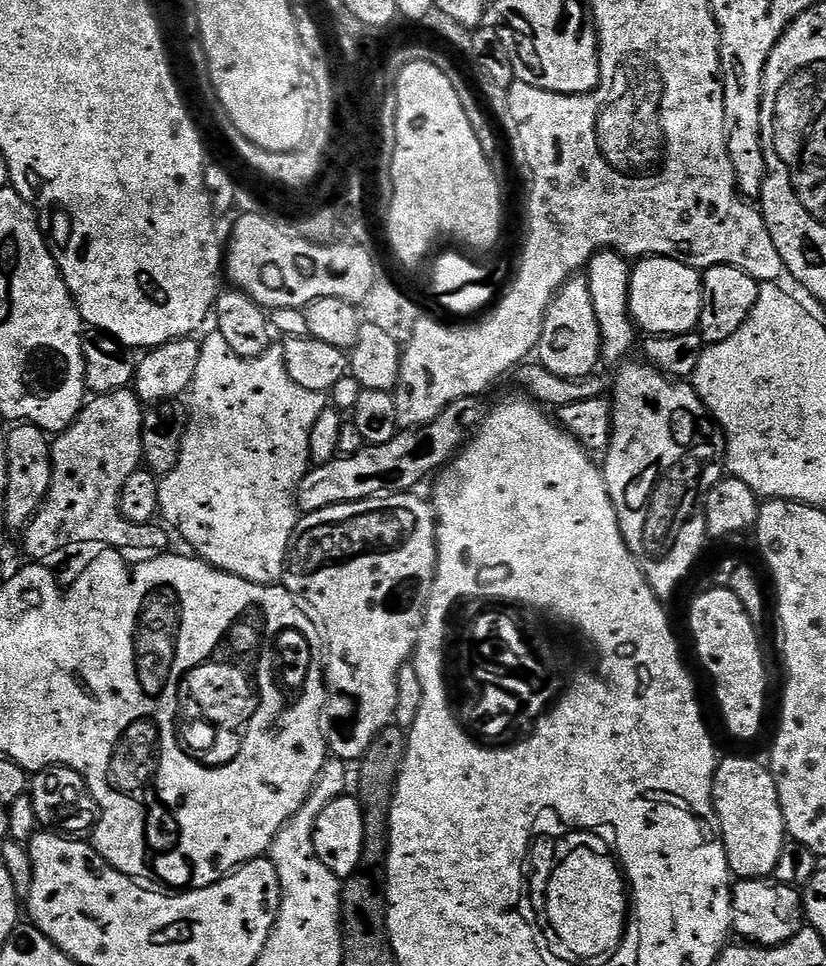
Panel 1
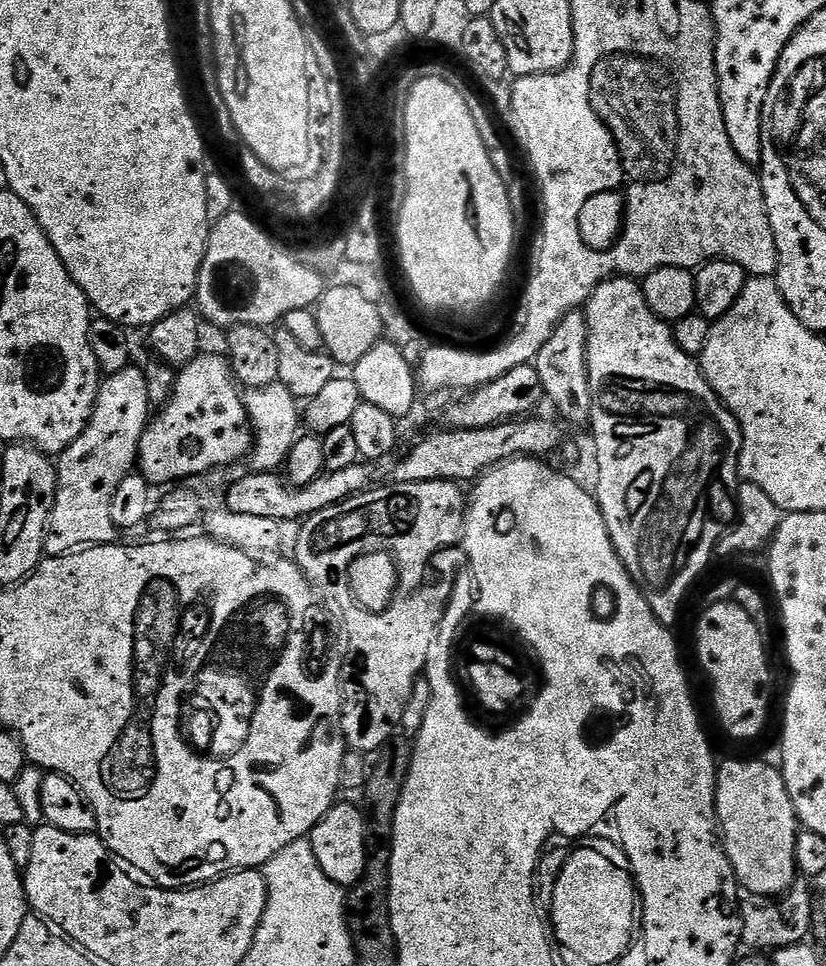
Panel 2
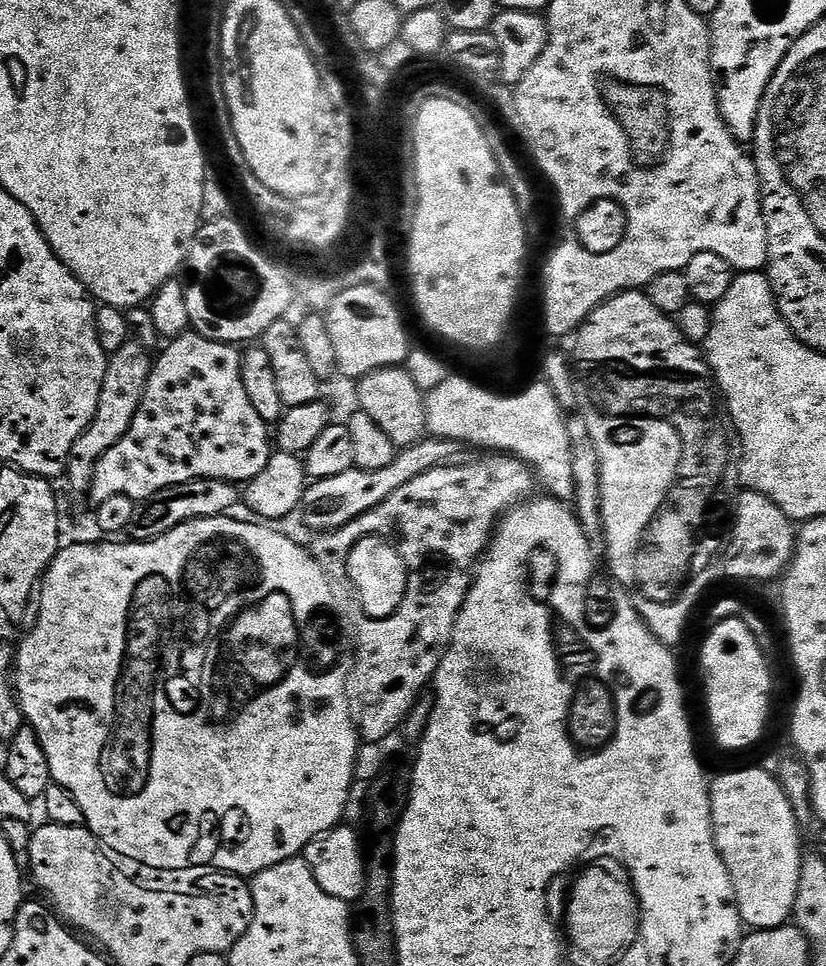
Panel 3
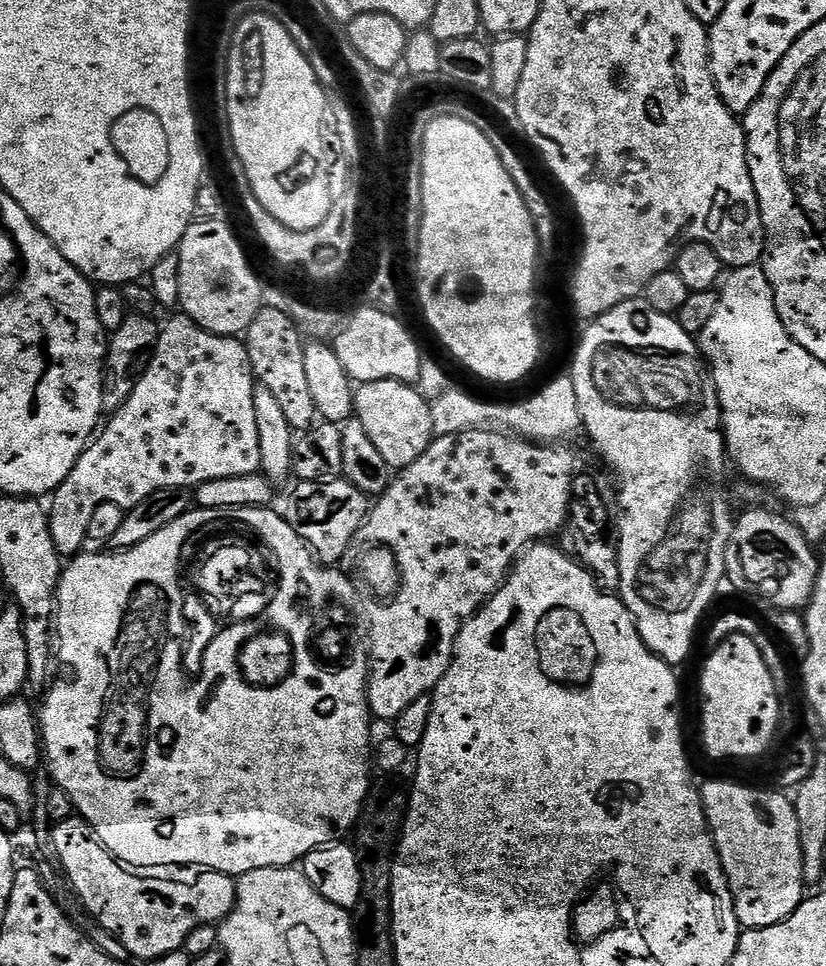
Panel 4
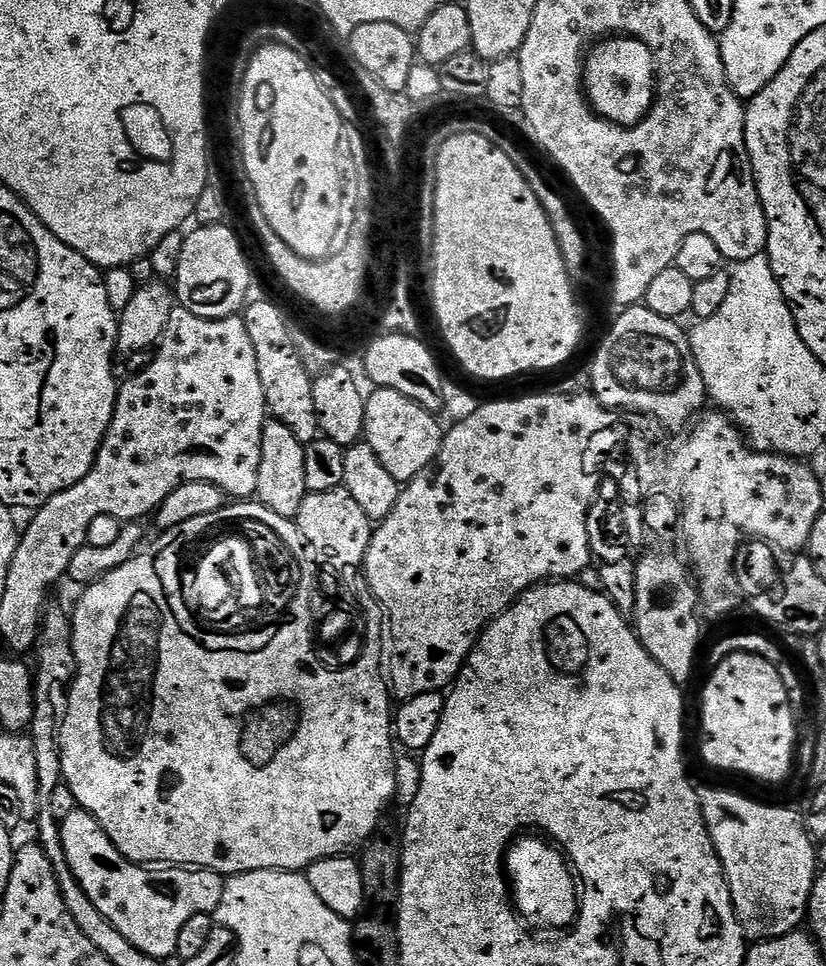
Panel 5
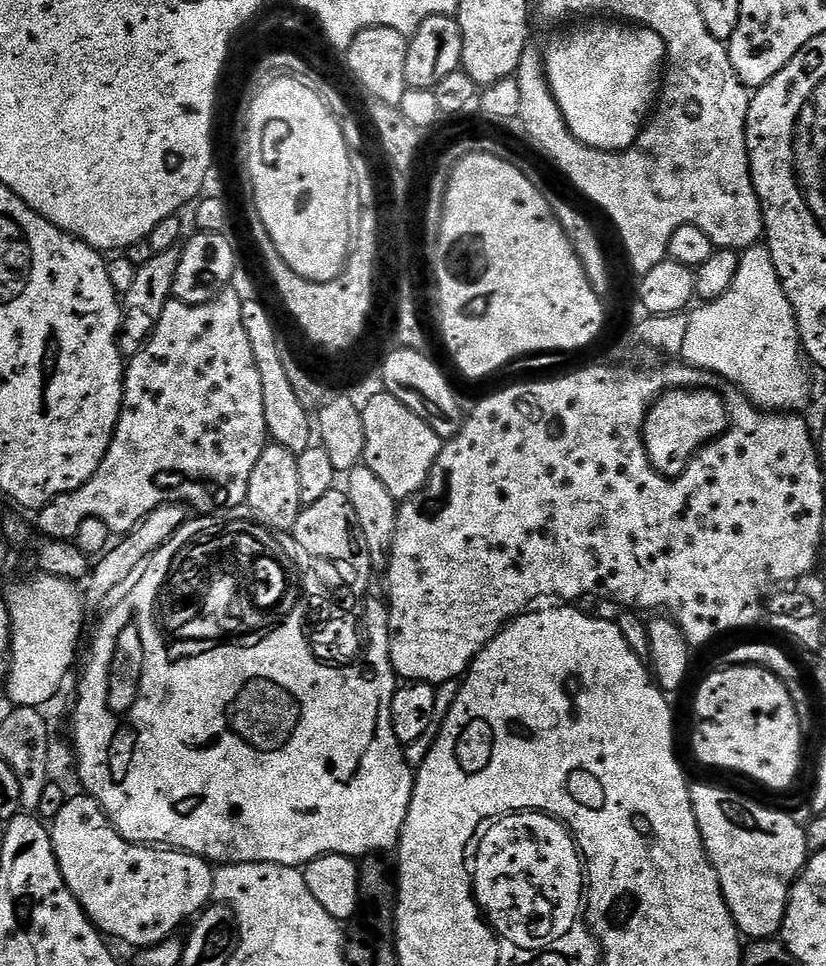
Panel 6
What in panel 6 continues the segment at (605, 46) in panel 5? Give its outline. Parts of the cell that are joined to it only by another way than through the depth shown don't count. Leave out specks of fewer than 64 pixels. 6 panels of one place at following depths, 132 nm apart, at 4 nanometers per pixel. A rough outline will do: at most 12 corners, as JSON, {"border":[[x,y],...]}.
{"border":[[592,24],[543,49],[587,148],[623,152],[654,112],[664,43]]}

